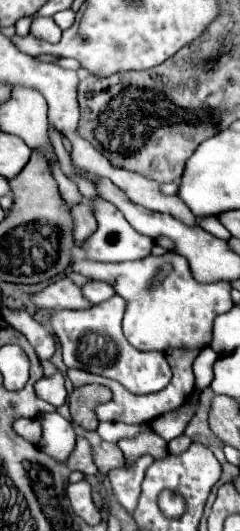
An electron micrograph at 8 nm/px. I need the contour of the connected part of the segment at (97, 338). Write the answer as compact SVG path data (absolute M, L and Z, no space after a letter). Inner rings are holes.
M118 294L114 298L98 304L98 306L92 306L90 310L80 310L80 312L60 310L60 312L54 312L50 316L50 332L54 334L54 338L62 346L64 364L68 368L82 368L86 372L112 378L112 380L120 382L132 394L148 394L148 392L158 392L158 390L166 388L166 384L172 378L172 372L170 372L170 366L168 366L164 354L162 352L140 352L140 350L136 350L122 334L122 316L124 316L124 300Z

